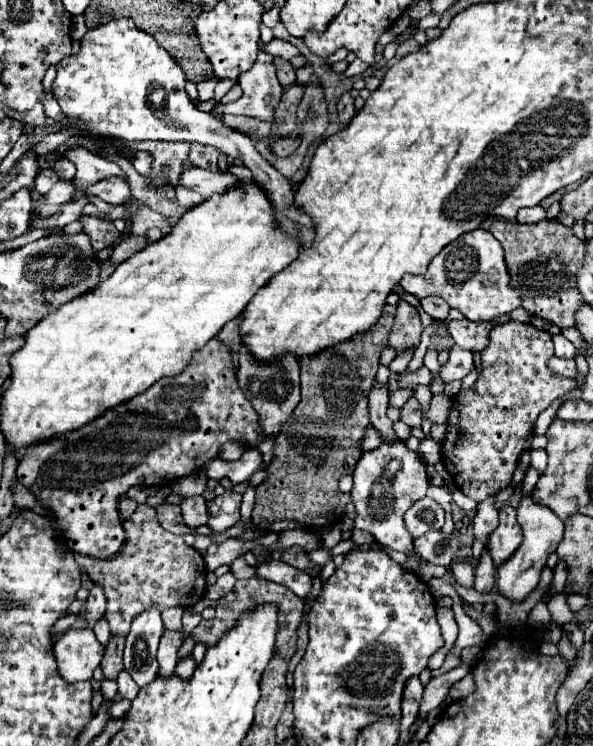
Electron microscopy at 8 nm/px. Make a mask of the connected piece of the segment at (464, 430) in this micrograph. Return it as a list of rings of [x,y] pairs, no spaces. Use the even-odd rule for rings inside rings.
[[[508,321],[490,331],[490,345],[481,352],[482,375],[478,381],[452,397],[452,409],[446,421],[446,437],[442,441],[442,463],[452,475],[456,487],[474,501],[484,501],[498,491],[506,489],[512,481],[512,473],[518,467],[520,455],[530,449],[530,439],[534,435],[534,423],[538,415],[558,397],[568,395],[576,389],[574,379],[564,379],[550,373],[548,361],[554,355],[552,337],[536,329],[530,323]]]

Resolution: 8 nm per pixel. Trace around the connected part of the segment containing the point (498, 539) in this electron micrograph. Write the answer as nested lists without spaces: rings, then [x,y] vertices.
[[[504,505],[500,511],[500,525],[488,539],[488,551],[492,555],[494,565],[500,567],[504,561],[508,561],[520,543],[522,543],[522,529],[516,521],[516,509]]]

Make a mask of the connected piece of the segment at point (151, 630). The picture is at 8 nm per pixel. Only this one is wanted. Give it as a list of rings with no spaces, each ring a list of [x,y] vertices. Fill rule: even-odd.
[[[156,607],[138,615],[132,623],[130,635],[126,637],[124,649],[124,669],[136,681],[136,685],[146,687],[158,675],[158,637],[162,637],[162,619]]]

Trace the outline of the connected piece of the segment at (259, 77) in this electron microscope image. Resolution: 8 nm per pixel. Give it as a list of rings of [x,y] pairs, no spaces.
[[[260,51],[252,69],[248,69],[238,77],[238,83],[244,91],[242,97],[228,105],[217,103],[210,114],[213,117],[223,113],[246,115],[262,121],[274,121],[274,109],[278,107],[284,89],[276,79],[272,59],[274,59],[272,55],[266,55]]]

